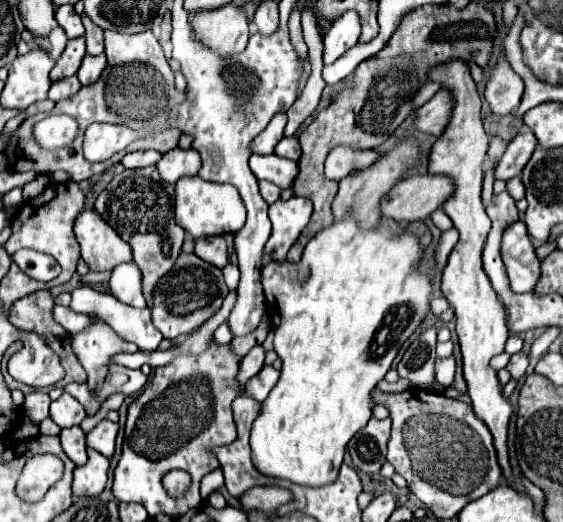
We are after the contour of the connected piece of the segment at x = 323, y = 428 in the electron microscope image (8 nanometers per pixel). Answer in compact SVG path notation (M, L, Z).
M347 215L339 221L335 221L333 225L329 225L327 229L319 231L307 243L299 263L287 263L287 261L275 263L275 261L271 261L269 265L265 265L261 271L261 283L263 283L263 291L265 291L265 299L267 299L267 313L271 317L271 325L273 325L273 333L275 333L275 353L283 361L283 367L281 367L281 377L279 377L277 385L269 393L269 399L263 401L263 411L255 419L253 429L251 429L253 463L263 475L289 479L293 483L301 483L301 485L309 485L309 487L321 487L321 485L331 483L337 477L349 439L359 429L363 429L363 425L371 419L371 409L373 409L371 391L385 377L385 373L391 369L391 363L397 357L399 347L407 341L407 337L411 337L415 333L415 329L423 323L423 319L431 311L431 307L429 307L431 283L429 283L429 275L425 271L425 249L421 247L419 235L407 223L397 223L395 219L383 217L375 229L367 231L367 229L361 229L357 225L355 215Z

